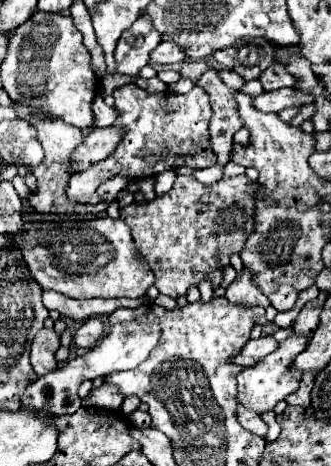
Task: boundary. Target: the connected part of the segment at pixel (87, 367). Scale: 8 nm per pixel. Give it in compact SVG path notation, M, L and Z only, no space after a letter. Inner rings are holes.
M116 323L110 327L108 335L92 347L86 355L76 357L68 361L64 367L54 369L54 373L46 373L38 377L34 383L26 385L24 393L20 395L20 405L30 409L30 411L46 411L50 415L72 415L80 407L80 397L78 397L78 387L86 379L96 379L104 377L112 371L124 371L124 369L134 369L138 367L148 353L156 347L160 339L160 327L158 325L146 325L146 323Z

